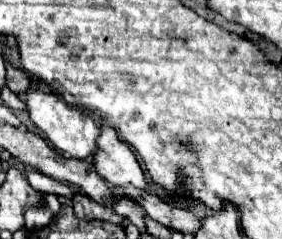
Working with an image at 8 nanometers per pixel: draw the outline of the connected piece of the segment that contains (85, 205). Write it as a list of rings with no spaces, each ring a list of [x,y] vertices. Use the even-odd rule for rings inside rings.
[[[83,193],[73,195],[73,209],[75,209],[75,215],[79,219],[85,219],[85,221],[91,221],[91,219],[111,221],[111,223],[121,223],[123,221],[123,217],[119,217],[111,207],[105,207],[105,205],[93,201],[91,197],[83,195]]]

